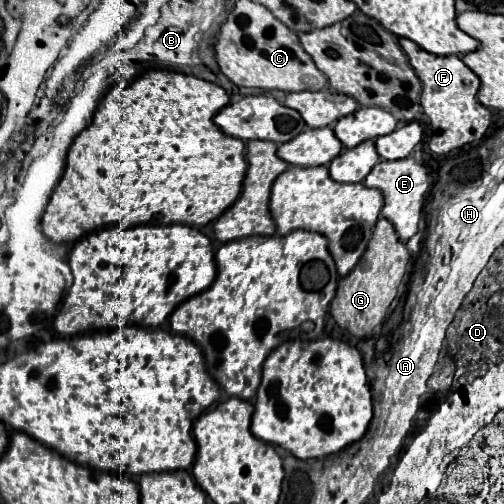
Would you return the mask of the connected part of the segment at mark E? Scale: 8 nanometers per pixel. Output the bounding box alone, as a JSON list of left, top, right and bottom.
[364,156,431,242]

